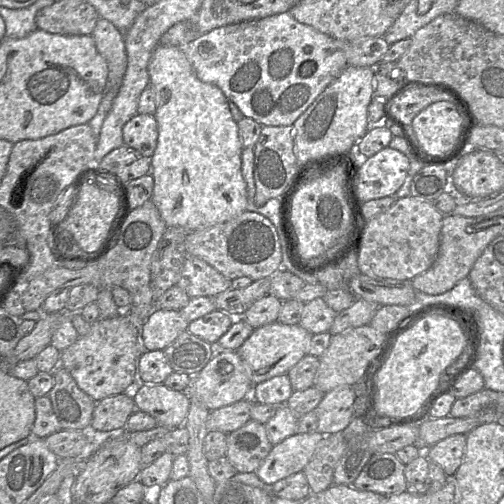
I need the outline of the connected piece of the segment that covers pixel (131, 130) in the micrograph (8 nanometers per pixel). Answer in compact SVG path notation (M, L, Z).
M137 113L122 128L124 145L151 158L158 139L158 128L153 114Z

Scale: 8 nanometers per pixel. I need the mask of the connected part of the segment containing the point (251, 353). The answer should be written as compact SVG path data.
M278 321L253 330L237 350L253 385L287 372L308 354L311 333L299 324L282 324Z

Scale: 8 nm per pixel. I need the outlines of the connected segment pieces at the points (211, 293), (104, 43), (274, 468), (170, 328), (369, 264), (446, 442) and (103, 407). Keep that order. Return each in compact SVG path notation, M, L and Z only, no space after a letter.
M186 253L186 260L176 285L182 288L190 298L215 297L231 288L231 280L202 259Z
M99 18L91 35L108 66L107 89L118 90L127 70L123 34L110 21Z
M318 431L295 433L273 445L269 454L255 471L266 484L274 484L303 471L324 435Z
M154 308L142 324L142 351L164 350L188 324L178 310Z
M412 195L397 199L388 210L366 220L358 245L360 272L369 277L411 281L436 259L443 217L430 201Z
M455 434L429 447L425 454L429 462L438 464L448 477L453 477L462 463L467 435Z
M132 391L104 398L95 403L91 428L101 432L121 432L135 410Z

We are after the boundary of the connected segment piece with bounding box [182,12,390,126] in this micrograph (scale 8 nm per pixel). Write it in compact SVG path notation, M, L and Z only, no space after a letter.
M289 12L215 28L188 43L184 53L199 80L217 86L244 117L262 126L293 125L313 101L348 67L375 68L390 45L383 37L340 40L295 20Z

